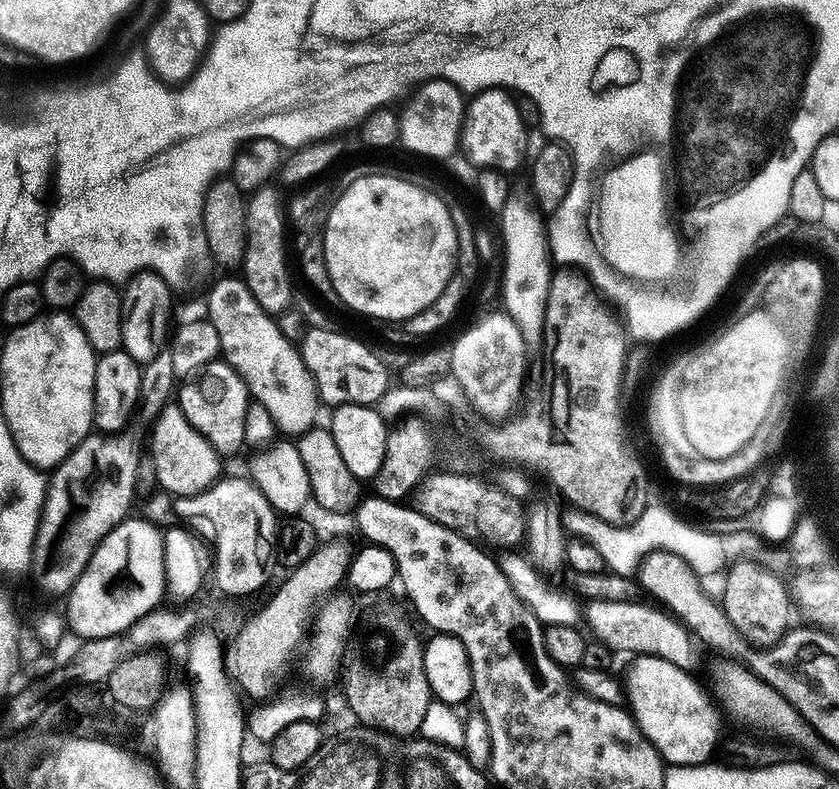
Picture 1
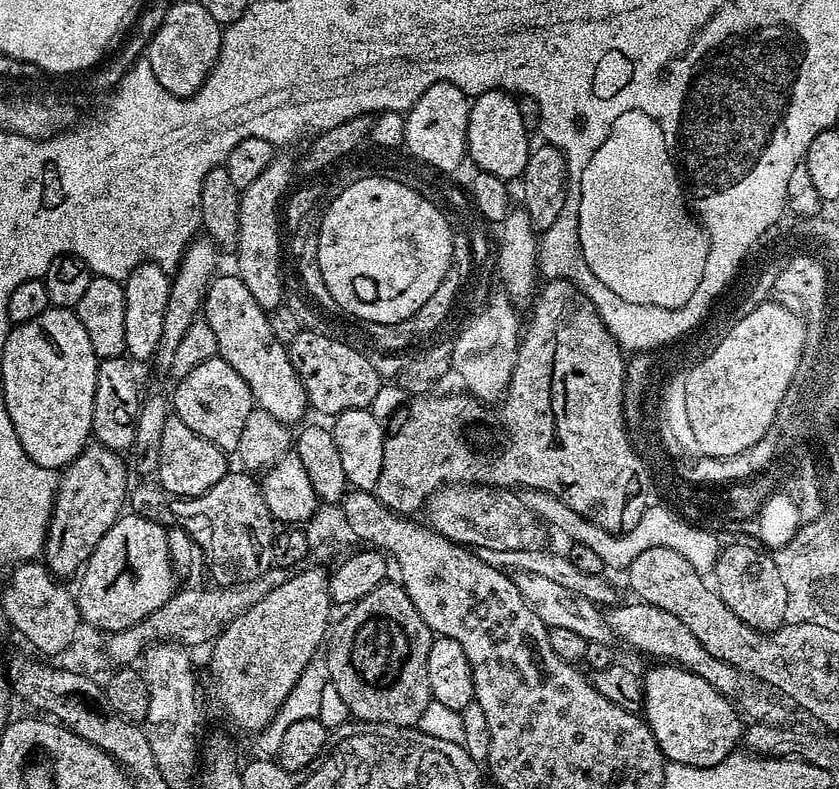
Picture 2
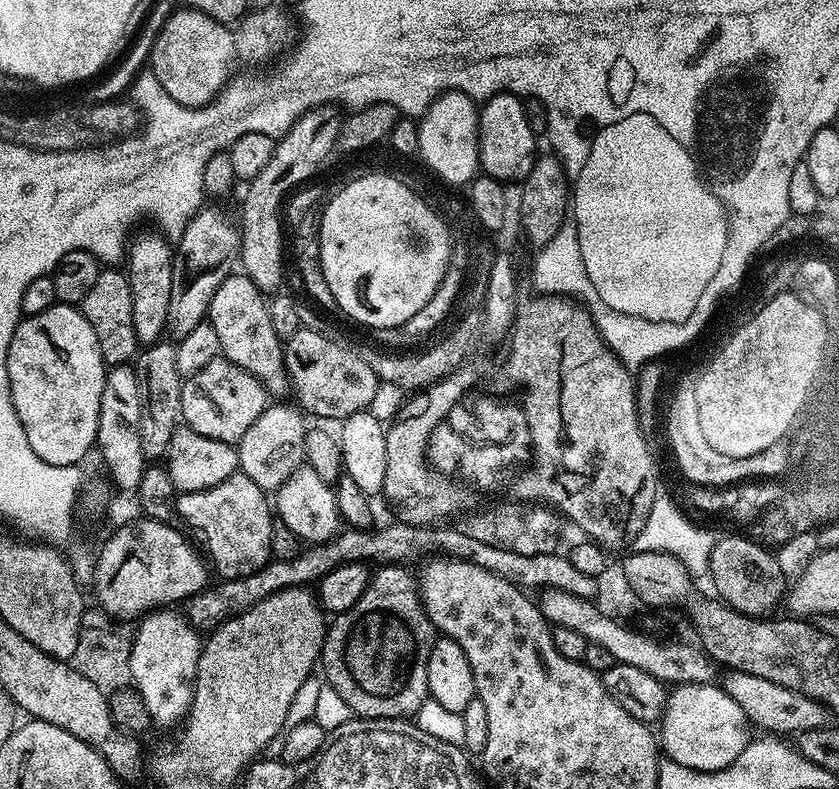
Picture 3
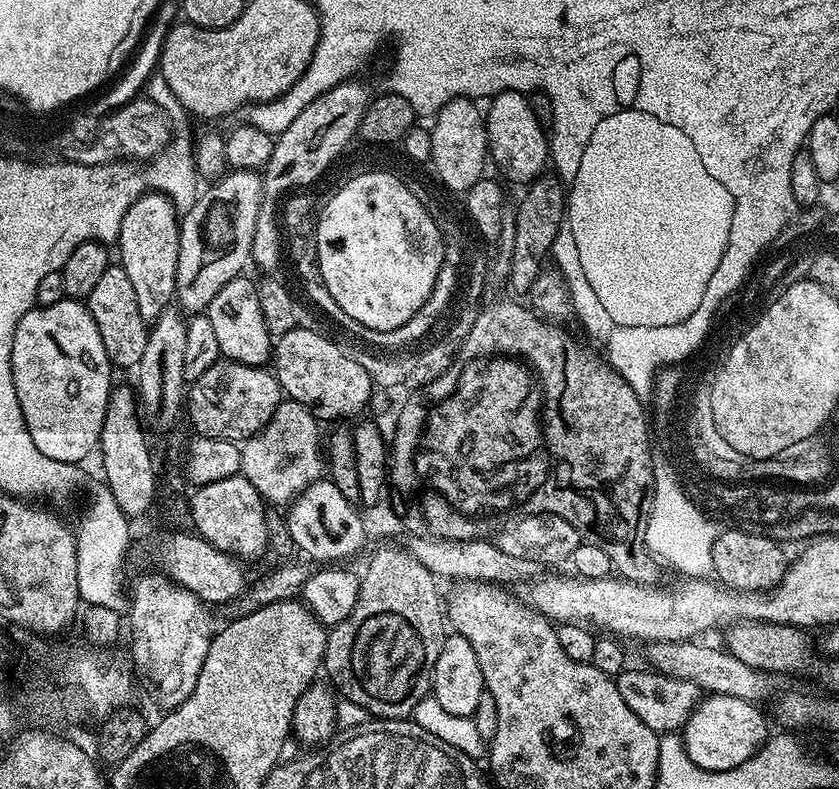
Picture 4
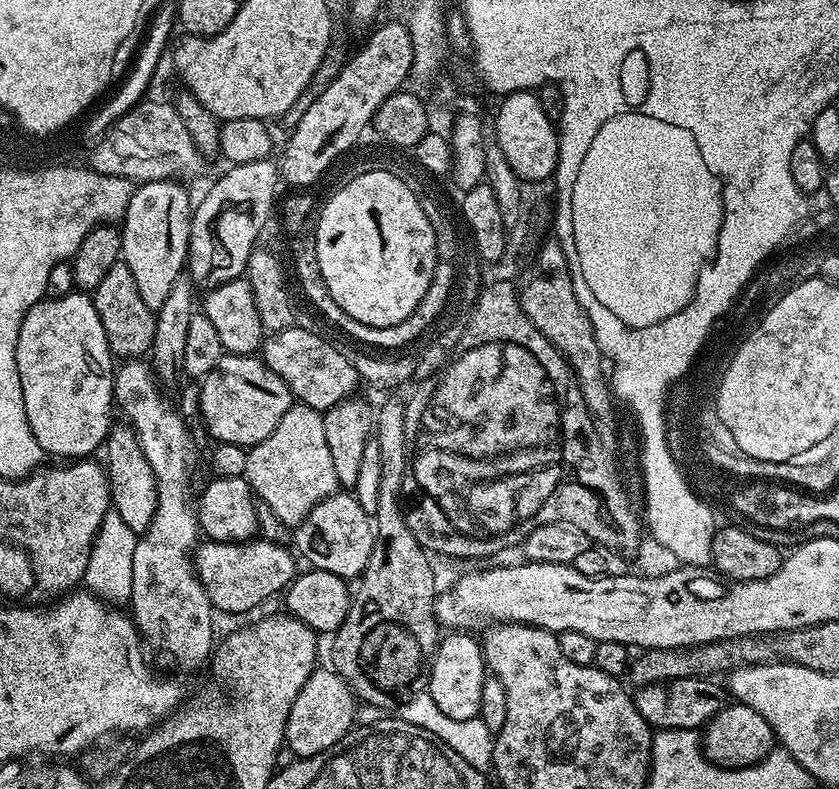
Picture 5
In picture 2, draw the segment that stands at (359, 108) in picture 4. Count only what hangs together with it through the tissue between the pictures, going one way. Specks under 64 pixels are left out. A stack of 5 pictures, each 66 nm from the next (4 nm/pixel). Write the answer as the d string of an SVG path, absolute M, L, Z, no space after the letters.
M277 154L261 177L240 192L240 234L234 249L235 271L240 280L246 282L246 290L254 294L254 302L266 310L279 308L286 300L284 272L280 269L280 220L282 224L282 201L293 187L292 170L294 174L294 160Z

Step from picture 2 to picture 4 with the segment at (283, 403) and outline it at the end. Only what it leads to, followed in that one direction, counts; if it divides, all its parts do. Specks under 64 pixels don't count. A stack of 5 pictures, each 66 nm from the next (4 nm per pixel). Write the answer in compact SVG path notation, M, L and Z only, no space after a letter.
M244 274L238 275L226 283L226 286L222 286L222 290L215 294L214 300L210 302L206 314L218 337L221 357L259 368L271 361L274 337L268 332L266 322L263 321L257 281L247 280L246 277Z

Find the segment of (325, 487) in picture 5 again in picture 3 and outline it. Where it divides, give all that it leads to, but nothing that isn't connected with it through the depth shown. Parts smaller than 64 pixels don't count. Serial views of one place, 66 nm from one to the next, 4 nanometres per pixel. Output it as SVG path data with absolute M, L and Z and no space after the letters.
M284 402L269 403L262 414L254 418L254 426L250 426L246 434L242 434L236 448L240 459L239 471L268 494L275 493L286 482L286 478L290 478L290 474L297 472L305 463L305 413L295 403L280 403Z

